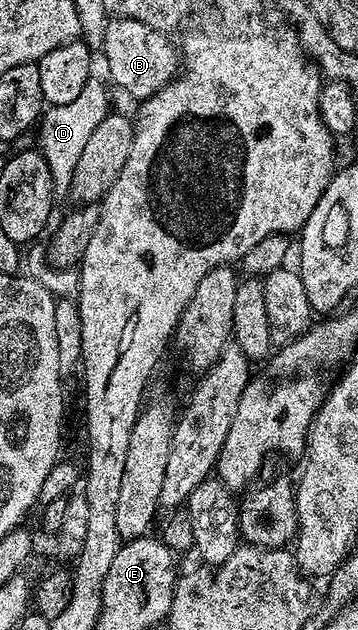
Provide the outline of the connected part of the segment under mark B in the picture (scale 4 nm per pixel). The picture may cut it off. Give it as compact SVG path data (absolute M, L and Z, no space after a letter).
M133 18L108 19L101 55L107 59L107 68L111 71L110 83L124 88L135 102L147 100L161 91L176 75L181 64L176 45L174 48L167 39L164 33L145 26L145 22L137 22Z

